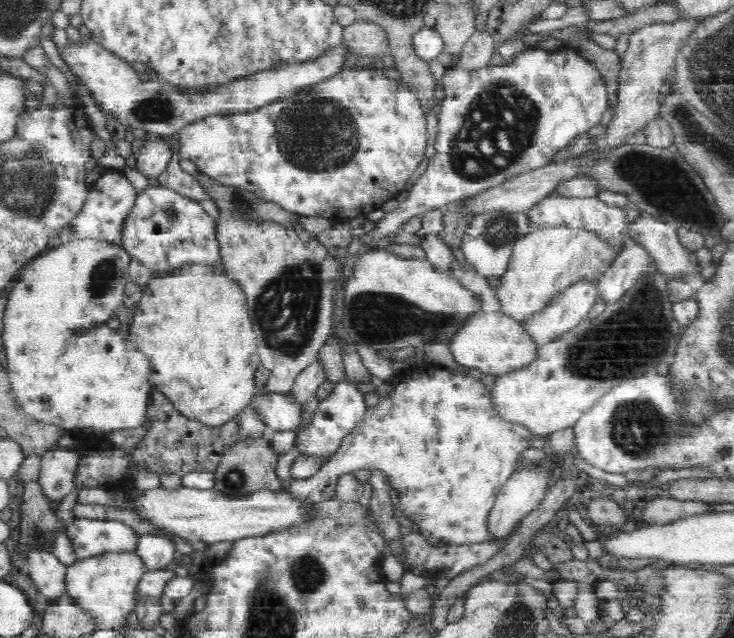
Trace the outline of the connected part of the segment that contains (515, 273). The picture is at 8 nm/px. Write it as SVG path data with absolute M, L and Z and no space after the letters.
M566 227L532 228L526 235L514 241L512 247L513 251L507 269L498 276L500 284L494 291L501 306L500 311L519 323L535 317L537 313L540 313L540 310L550 304L551 300L561 290L568 288L580 279L588 279L588 281L597 284L597 280L602 276L602 273L610 268L614 259L621 252L620 249L611 248L607 242L601 240L597 237L597 234L589 232L589 230Z

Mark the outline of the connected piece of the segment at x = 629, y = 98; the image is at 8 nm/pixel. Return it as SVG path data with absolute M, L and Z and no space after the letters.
M678 18L671 23L652 23L639 29L632 29L628 47L621 56L618 104L605 128L603 145L615 148L632 141L633 134L643 130L647 122L661 115L659 110L663 97L660 88L664 84L664 78L674 69L678 50L684 46L699 23L692 18Z

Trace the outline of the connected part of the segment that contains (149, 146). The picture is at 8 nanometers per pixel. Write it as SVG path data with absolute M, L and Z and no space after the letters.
M156 138L146 140L137 155L137 170L146 177L158 177L166 167L174 150L176 142L174 138Z

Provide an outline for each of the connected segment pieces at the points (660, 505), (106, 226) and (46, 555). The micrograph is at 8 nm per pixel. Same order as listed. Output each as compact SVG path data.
M656 498L640 504L637 509L638 516L646 524L670 524L674 520L682 520L690 516L704 514L710 511L710 504L702 501L683 501L676 498Z
M119 169L104 170L100 177L89 187L87 199L80 213L72 219L70 225L50 241L49 248L60 246L73 240L103 240L121 245L122 228L126 217L134 207L138 192L124 173Z
M32 548L32 552L28 554L28 568L30 570L30 578L34 582L37 591L42 597L45 596L47 605L54 602L67 594L66 588L66 572L67 566L62 564L51 552L44 552L44 550L36 550Z

